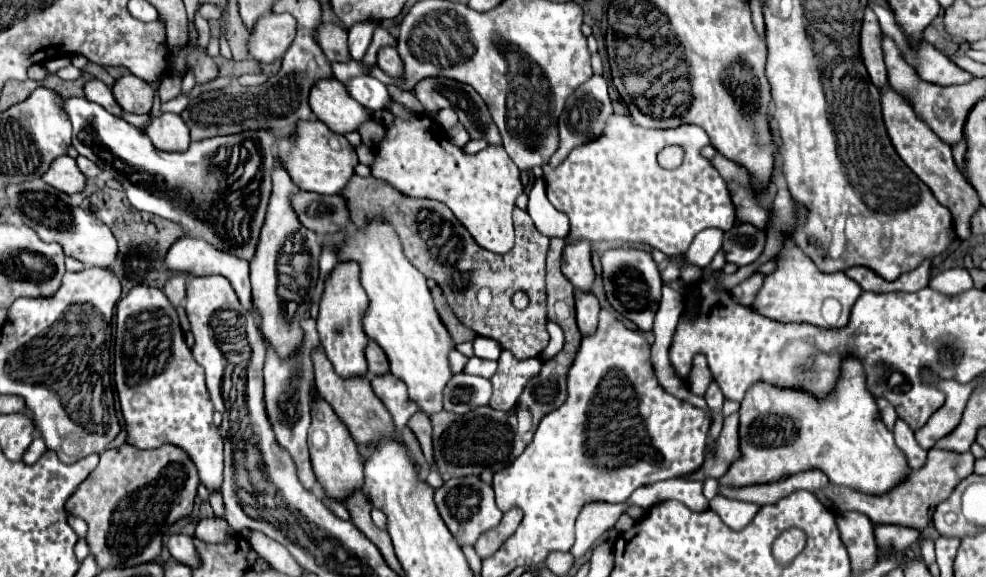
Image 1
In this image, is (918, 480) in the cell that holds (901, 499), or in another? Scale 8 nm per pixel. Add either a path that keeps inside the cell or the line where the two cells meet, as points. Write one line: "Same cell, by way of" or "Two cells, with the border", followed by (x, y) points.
Same cell, by way of (908, 487)

